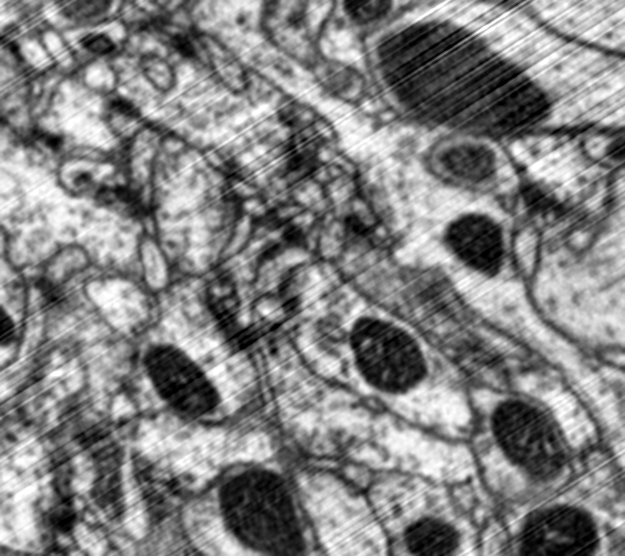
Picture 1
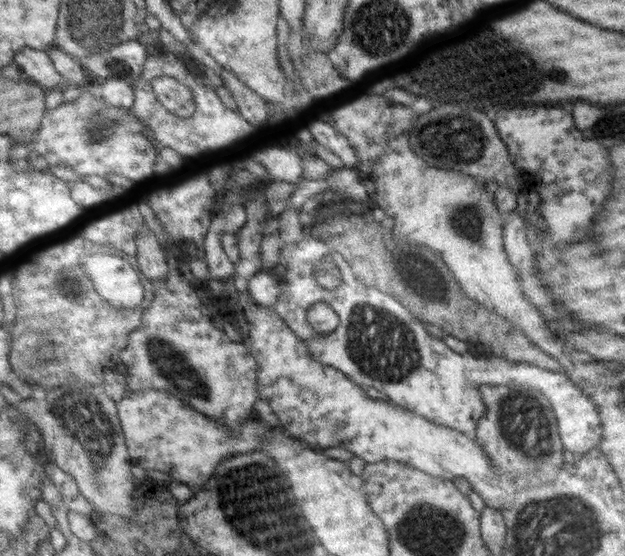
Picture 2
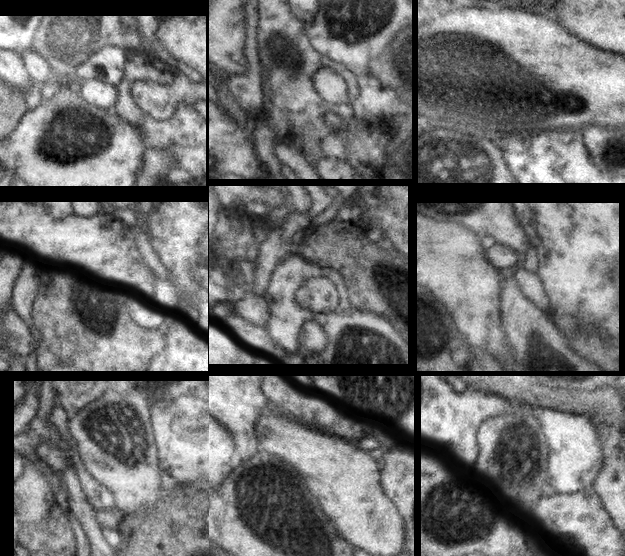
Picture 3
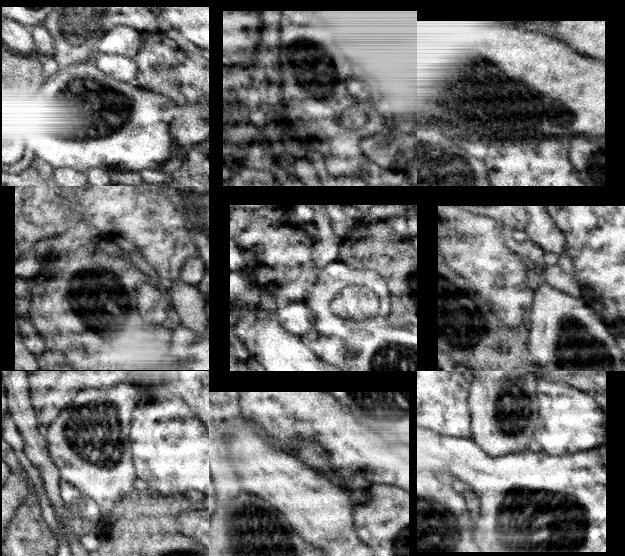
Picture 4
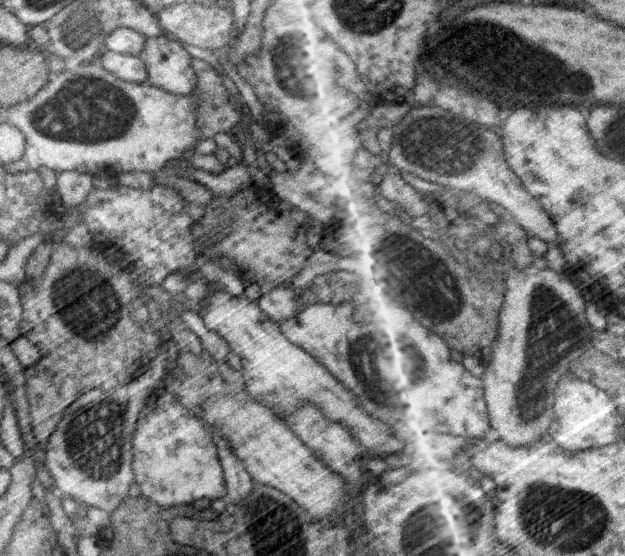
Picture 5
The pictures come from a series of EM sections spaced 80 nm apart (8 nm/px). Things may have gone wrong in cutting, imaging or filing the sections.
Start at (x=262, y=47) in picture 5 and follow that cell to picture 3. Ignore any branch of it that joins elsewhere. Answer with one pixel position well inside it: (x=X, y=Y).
(x=294, y=110)

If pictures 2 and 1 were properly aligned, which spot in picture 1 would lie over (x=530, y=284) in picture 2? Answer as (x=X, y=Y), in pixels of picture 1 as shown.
(x=539, y=300)

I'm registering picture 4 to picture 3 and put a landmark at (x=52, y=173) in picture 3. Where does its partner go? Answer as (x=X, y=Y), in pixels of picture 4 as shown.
(x=66, y=146)

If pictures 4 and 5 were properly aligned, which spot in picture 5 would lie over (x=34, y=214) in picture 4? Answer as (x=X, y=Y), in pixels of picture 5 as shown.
(x=22, y=222)

